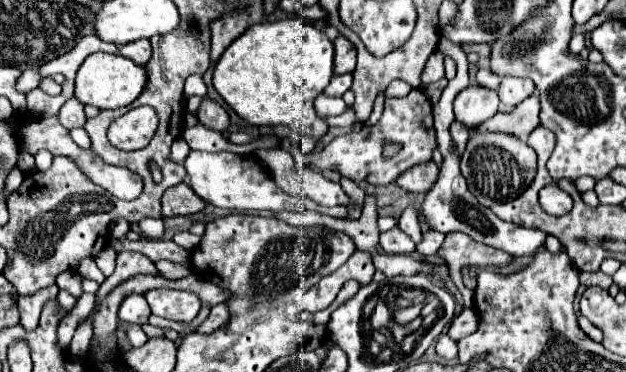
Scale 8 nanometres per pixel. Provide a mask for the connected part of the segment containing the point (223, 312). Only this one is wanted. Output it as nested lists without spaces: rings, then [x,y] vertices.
[[[214,305],[210,311],[210,317],[198,327],[198,333],[214,333],[216,329],[220,329],[222,325],[226,325],[230,321],[230,309],[228,305]]]

